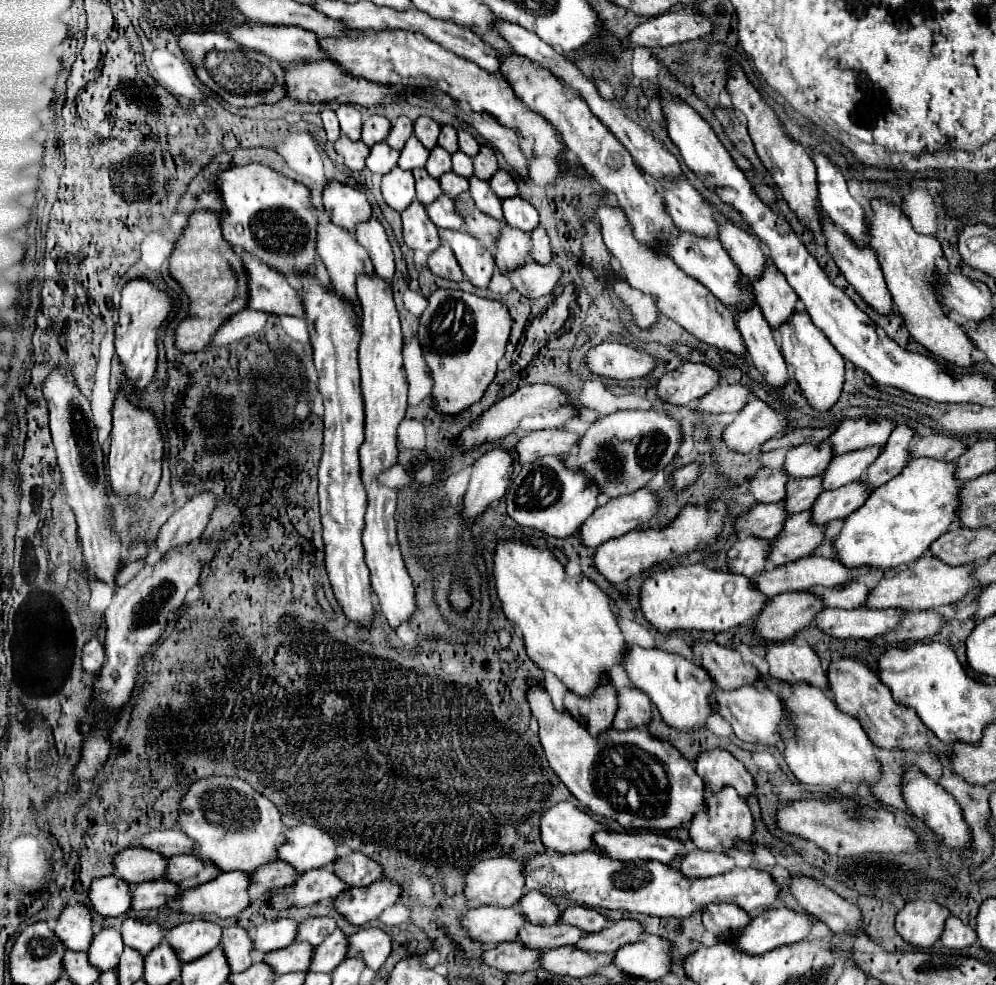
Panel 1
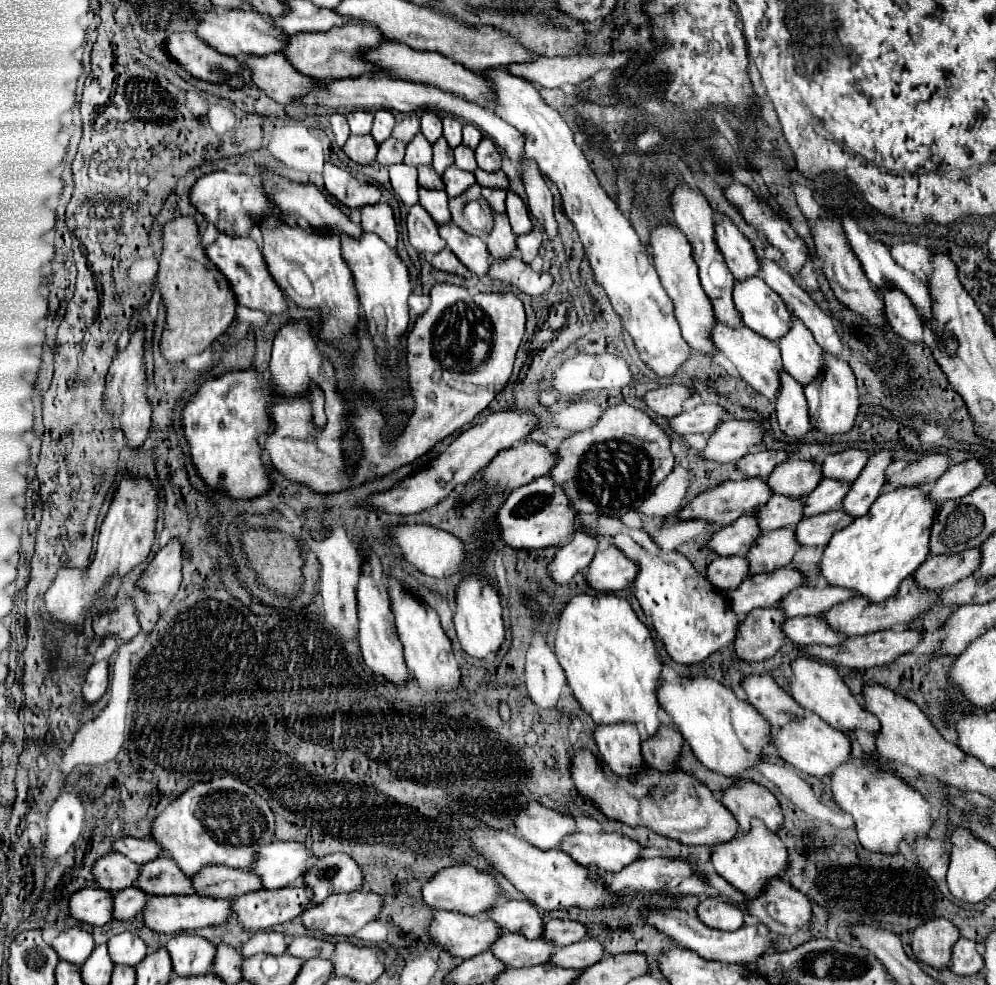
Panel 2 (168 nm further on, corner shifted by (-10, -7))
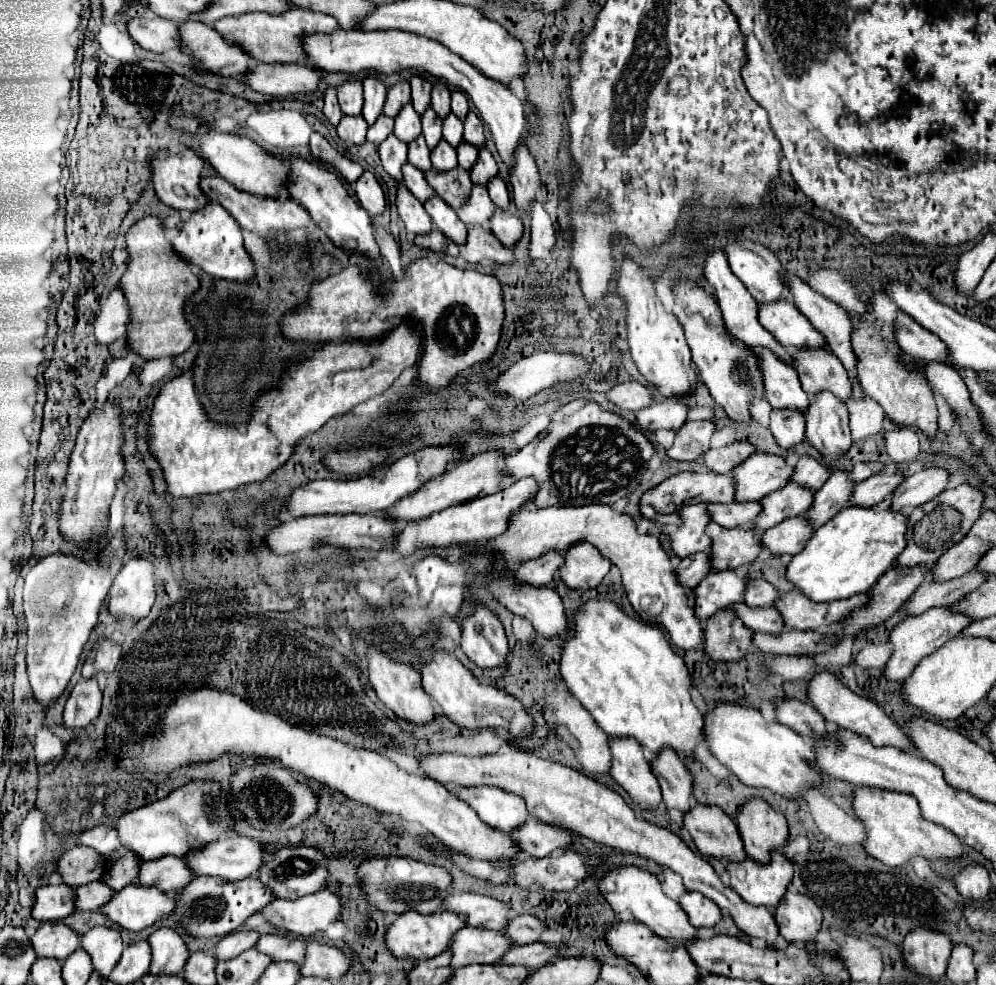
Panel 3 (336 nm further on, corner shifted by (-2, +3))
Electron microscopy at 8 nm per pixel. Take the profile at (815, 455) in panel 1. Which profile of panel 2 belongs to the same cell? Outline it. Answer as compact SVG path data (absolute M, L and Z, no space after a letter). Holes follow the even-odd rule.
M790 458L774 468L774 472L768 476L768 486L776 494L802 498L810 494L820 484L822 478L824 474L820 462Z

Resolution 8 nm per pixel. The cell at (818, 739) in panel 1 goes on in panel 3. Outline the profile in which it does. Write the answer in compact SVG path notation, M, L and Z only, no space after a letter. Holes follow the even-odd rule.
M858 786L854 792L854 812L866 826L868 840L864 844L864 850L886 866L896 868L910 862L912 858L924 858L930 862L936 860L958 862L968 852L966 846L952 832L946 832L946 828L938 828L936 824L922 820L918 804L914 804L912 796Z

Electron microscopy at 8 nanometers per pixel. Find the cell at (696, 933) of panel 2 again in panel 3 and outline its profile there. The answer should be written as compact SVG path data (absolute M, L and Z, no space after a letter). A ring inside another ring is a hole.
M638 866L610 868L602 876L602 880L598 882L598 890L604 896L604 900L612 906L612 910L616 914L630 912L638 922L646 924L654 934L658 934L658 936L662 936L666 940L672 938L676 942L682 942L682 940L694 940L694 936L700 936L700 932L688 922L688 916L682 912L680 904L670 900L662 892L660 880L654 874L650 874L648 870L644 870L644 868L638 868Z

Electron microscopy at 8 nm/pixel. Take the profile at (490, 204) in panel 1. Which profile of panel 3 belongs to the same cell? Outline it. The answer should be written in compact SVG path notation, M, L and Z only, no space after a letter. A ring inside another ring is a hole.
M486 146L478 148L478 160L470 168L472 182L478 180L478 184L486 184L486 180L490 180L490 176L494 176L494 174L498 174L498 166L496 166L496 160L492 158L490 150Z

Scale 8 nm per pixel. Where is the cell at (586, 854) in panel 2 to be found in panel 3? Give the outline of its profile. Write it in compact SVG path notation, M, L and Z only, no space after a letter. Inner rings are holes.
M528 818L514 832L510 832L514 846L532 858L544 858L556 850L566 850L572 844L570 832L562 828L548 828L548 824Z

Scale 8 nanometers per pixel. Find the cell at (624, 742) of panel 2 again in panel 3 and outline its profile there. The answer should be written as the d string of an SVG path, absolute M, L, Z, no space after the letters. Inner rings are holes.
M610 740L610 748L614 760L610 776L630 794L634 804L644 810L656 810L662 802L660 784L642 748L634 740Z

